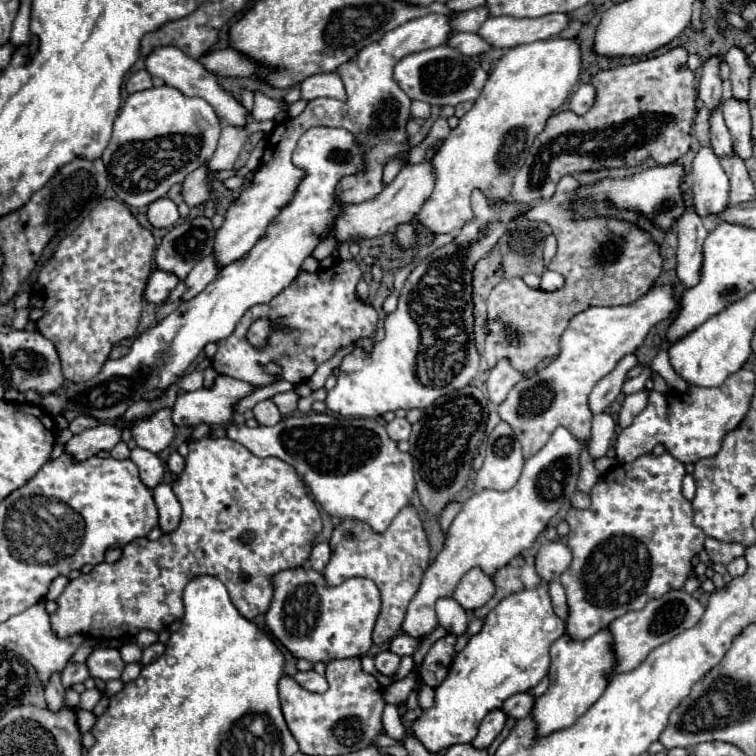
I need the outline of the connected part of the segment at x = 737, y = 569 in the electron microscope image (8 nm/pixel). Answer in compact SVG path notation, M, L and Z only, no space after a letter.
M737 557L737 559L733 559L733 561L727 565L727 571L729 571L731 577L739 577L739 575L743 575L745 569L747 569L747 561L745 561L745 557Z

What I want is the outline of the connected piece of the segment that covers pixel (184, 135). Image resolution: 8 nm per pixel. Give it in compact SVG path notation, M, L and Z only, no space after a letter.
M167 85L137 91L123 103L111 141L101 155L109 173L109 185L129 207L145 207L161 199L171 185L181 183L203 161L211 159L219 133L219 117L205 99L185 97Z

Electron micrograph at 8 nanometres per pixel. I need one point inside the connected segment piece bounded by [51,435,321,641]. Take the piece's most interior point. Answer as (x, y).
(242, 515)

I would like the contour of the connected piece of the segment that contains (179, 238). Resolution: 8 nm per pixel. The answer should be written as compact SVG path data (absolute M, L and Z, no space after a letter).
M207 217L185 219L163 237L155 253L155 267L183 281L197 261L213 253L213 245L215 231Z

